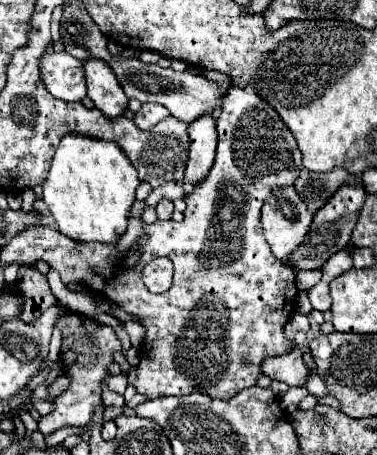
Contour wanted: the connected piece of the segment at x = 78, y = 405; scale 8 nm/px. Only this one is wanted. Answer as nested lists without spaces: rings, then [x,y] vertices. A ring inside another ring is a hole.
[[[67,312],[65,316],[61,316],[55,326],[63,332],[61,364],[65,368],[65,374],[71,378],[71,384],[61,396],[55,398],[55,410],[39,420],[39,432],[43,436],[51,436],[63,426],[87,426],[93,416],[93,408],[101,404],[101,382],[107,382],[107,386],[113,388],[113,392],[117,394],[125,394],[127,390],[127,376],[107,374],[107,366],[113,362],[113,352],[121,350],[121,340],[113,332],[113,328],[75,312]]]

